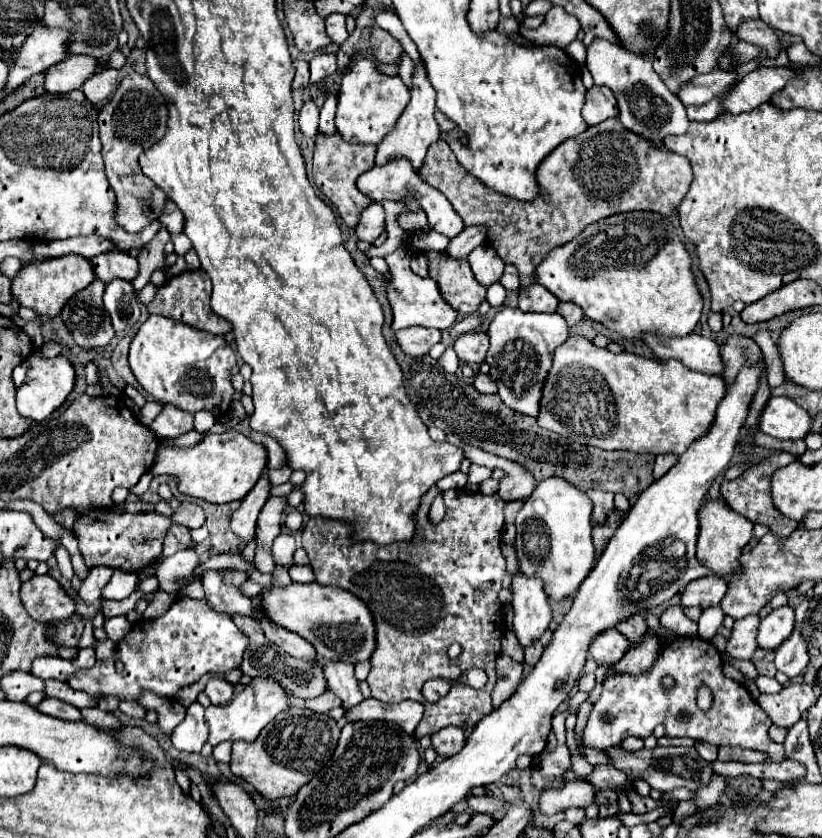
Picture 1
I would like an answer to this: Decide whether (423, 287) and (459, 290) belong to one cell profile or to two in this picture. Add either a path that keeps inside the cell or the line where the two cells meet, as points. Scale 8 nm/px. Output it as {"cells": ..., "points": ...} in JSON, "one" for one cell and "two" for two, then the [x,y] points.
{"cells":"two","points":[[429,277],[440,285],[439,290],[443,298],[451,304],[461,317]]}

